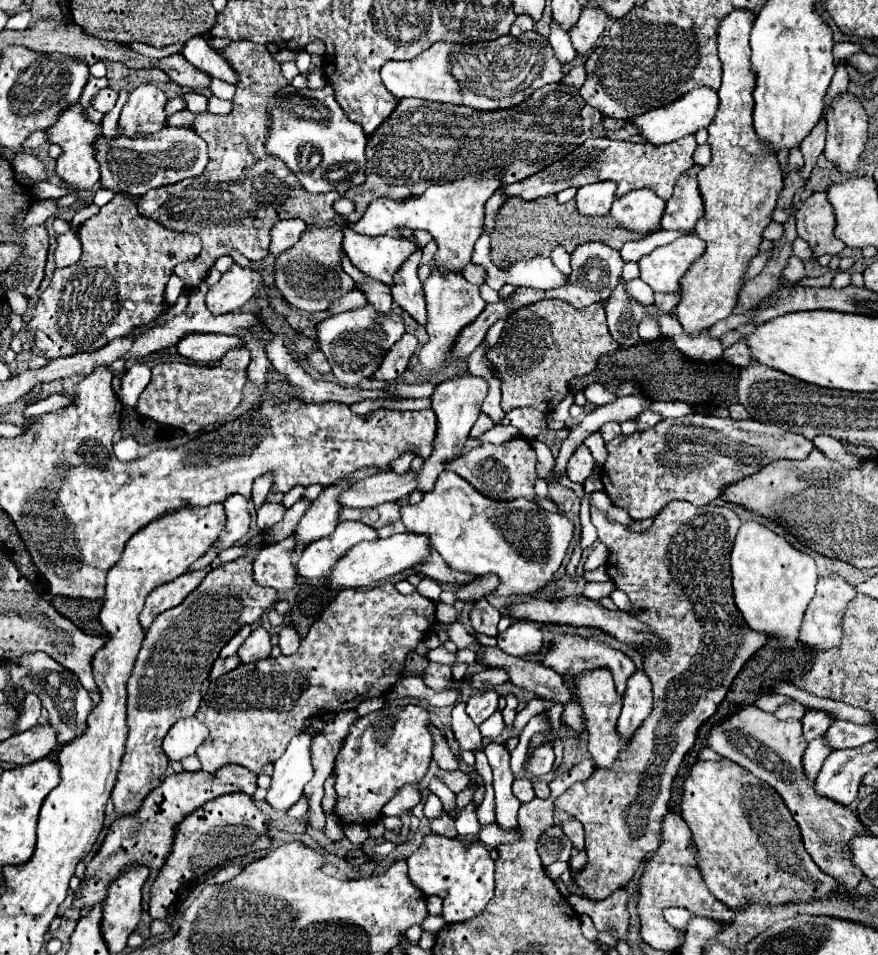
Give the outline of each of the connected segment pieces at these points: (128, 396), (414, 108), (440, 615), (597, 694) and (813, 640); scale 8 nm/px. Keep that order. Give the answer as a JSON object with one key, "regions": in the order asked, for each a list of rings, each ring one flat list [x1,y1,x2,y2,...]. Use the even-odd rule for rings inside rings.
{"regions":[[[135,363,129,371,125,371,125,375,121,377,121,401,123,401,123,405,135,407,139,395,147,387,149,379,151,379,151,369,143,363]],[[557,83,537,89,523,107,503,109,503,111,475,111,461,105,447,105,447,103,431,103,421,99,401,99,393,115,367,139,367,181,359,187,349,189,345,195,355,203,355,211,345,219,349,223,357,223,369,203,377,197,389,199,405,199,409,195,421,195,427,187,461,179,465,175,475,175,493,167,503,167,503,183,517,183,527,179,551,163,567,157,575,147,579,147,589,137,609,137,601,125,601,113,587,105,579,91,571,85]],[[439,603,436,606,435,617,441,623,451,623,456,620,456,610,452,605]],[[595,669,595,671,583,671,573,679,575,687,577,687,577,695,581,697,579,705,583,709,583,721,589,733,589,743,587,749,595,761,597,767,611,767,615,763,615,759,619,757,619,753,623,753,629,743,621,741,621,737,615,731,617,725,617,717,621,713,621,697,615,691,613,685,613,677,609,669]],[[829,575,819,579,817,583,817,593,811,601,811,605,805,611,803,617,803,625,801,625,801,643,805,645,807,651,827,651,827,649,835,649,837,645,841,645,841,623,843,623,843,611,847,607,847,603,857,595,855,587,849,585,847,581,843,581,837,575]]]}

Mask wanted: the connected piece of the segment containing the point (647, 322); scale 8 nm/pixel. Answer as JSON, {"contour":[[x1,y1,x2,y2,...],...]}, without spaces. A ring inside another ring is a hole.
{"contour":[[645,315,643,321,638,325,638,335,641,341,653,341,653,339,657,339,661,335,657,319,653,319,651,315]]}

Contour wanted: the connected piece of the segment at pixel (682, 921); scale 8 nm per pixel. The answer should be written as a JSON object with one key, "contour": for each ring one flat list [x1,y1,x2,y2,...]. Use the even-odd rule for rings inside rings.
{"contour":[[665,909,665,919,667,919,667,923,671,923,675,929,681,929,681,931,685,931,687,921,689,921,691,917,693,917,693,913,687,911,687,909]]}

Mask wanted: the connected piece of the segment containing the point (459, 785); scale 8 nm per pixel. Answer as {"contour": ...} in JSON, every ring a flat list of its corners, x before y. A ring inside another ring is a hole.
{"contour":[[437,769,435,775,437,775,453,793,459,793,459,791,463,791,463,789,467,789,467,787,471,787,471,785,475,783,475,779,471,779,469,773,465,773,465,771,443,771,443,769]]}

